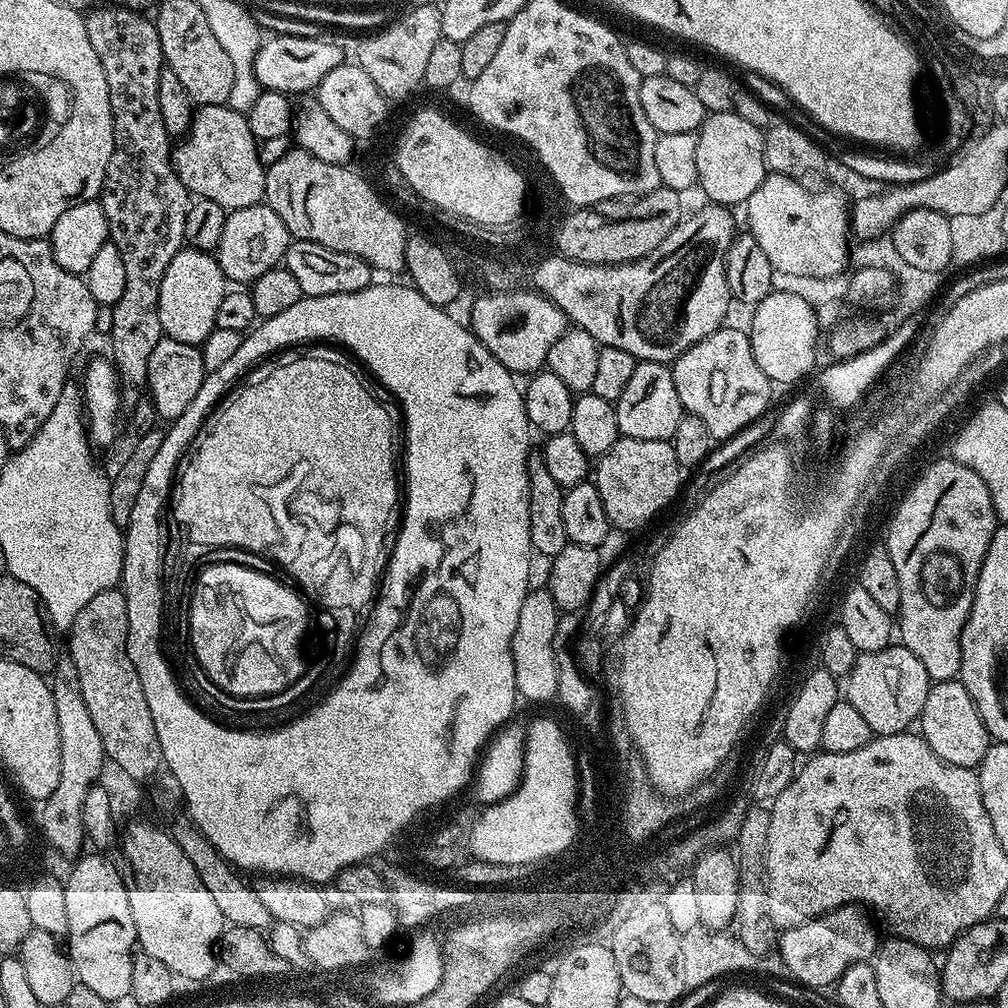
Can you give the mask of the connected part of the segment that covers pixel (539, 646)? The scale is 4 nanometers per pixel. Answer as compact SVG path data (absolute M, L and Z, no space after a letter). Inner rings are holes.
M533 587L522 598L522 610L518 613L518 626L512 639L514 658L514 682L517 693L534 703L557 699L558 666L554 658L554 630L558 630L561 611L556 607L554 598L549 596L547 587Z

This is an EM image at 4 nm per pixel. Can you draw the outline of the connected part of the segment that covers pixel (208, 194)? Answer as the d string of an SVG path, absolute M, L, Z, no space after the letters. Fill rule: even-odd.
M206 104L195 109L186 135L175 145L172 163L176 165L176 173L182 186L186 186L193 197L213 200L218 202L218 206L229 210L254 206L264 200L266 166L260 161L256 135L250 130L247 115L234 111L227 104Z

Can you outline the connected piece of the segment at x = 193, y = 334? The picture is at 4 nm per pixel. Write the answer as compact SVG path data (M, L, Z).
M187 246L174 254L174 262L166 266L166 274L162 274L162 286L158 290L158 318L161 333L174 342L203 345L205 338L217 327L218 305L222 303L226 291L226 281L218 266L215 255L210 252L199 252L196 248Z

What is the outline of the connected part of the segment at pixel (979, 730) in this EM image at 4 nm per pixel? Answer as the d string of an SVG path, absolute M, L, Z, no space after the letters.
M959 679L938 680L929 687L926 694L926 706L922 706L922 714L918 721L919 735L942 758L942 762L975 769L986 754L990 737L978 710L974 706L974 698L966 690Z

